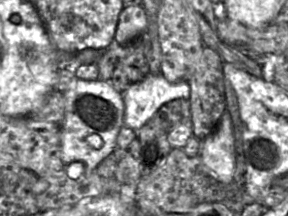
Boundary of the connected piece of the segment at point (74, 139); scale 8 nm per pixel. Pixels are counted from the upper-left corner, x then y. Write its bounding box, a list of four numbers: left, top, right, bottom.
[60,78,124,170]

